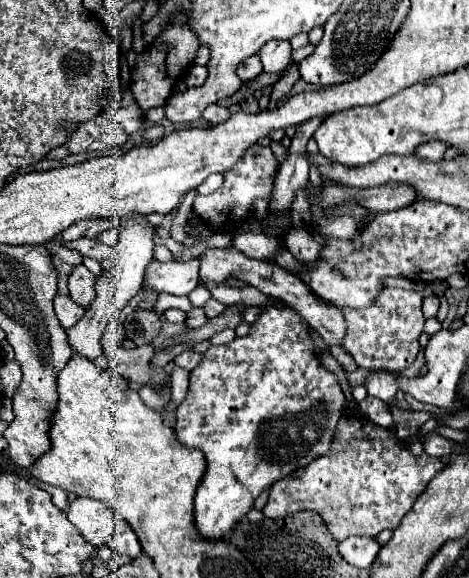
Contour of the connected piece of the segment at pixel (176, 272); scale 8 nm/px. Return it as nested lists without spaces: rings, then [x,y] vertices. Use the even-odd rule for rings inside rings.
[[[153,260],[145,268],[141,292],[167,292],[173,296],[187,296],[199,283],[199,260],[189,262],[159,262]]]

